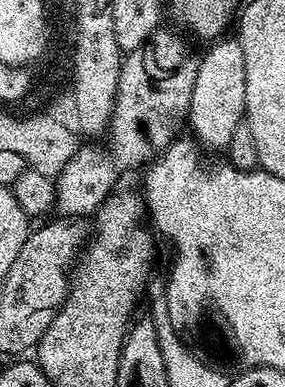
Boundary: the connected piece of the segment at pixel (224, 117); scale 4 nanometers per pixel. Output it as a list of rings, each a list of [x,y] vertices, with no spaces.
[[[232,36],[221,37],[219,40],[213,41],[212,46],[205,52],[201,58],[198,58],[198,65],[196,67],[196,79],[194,80],[194,92],[190,96],[190,104],[188,105],[188,112],[186,115],[186,126],[190,131],[191,137],[205,151],[220,150],[220,152],[227,151],[230,144],[230,136],[234,136],[234,128],[238,128],[240,122],[245,121],[246,115],[244,109],[246,108],[246,64],[242,56],[242,44],[239,37]]]

